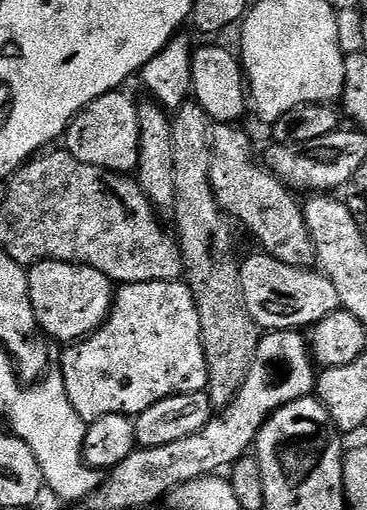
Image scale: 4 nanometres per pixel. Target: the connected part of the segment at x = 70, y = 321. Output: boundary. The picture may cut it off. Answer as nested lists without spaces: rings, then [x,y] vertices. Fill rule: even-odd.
[[[48,258],[44,262],[33,262],[27,271],[30,304],[34,304],[34,316],[49,339],[57,338],[63,344],[78,342],[107,320],[112,310],[114,284],[98,268]]]

